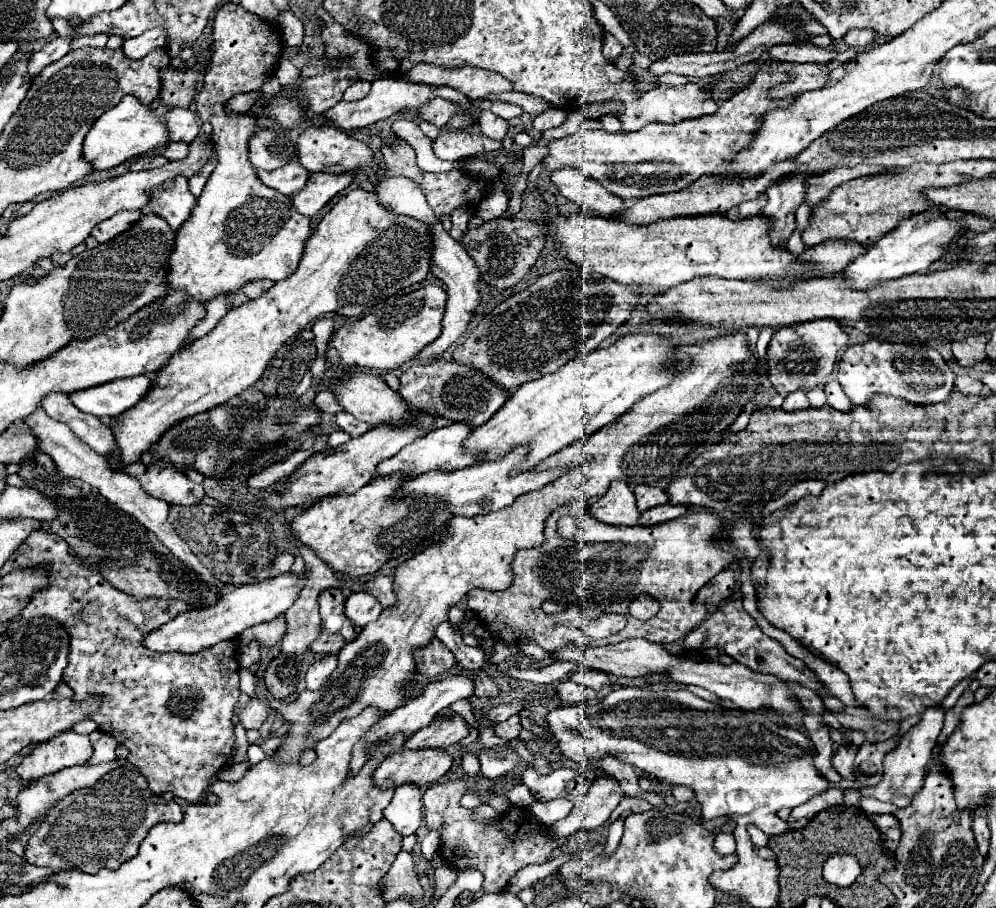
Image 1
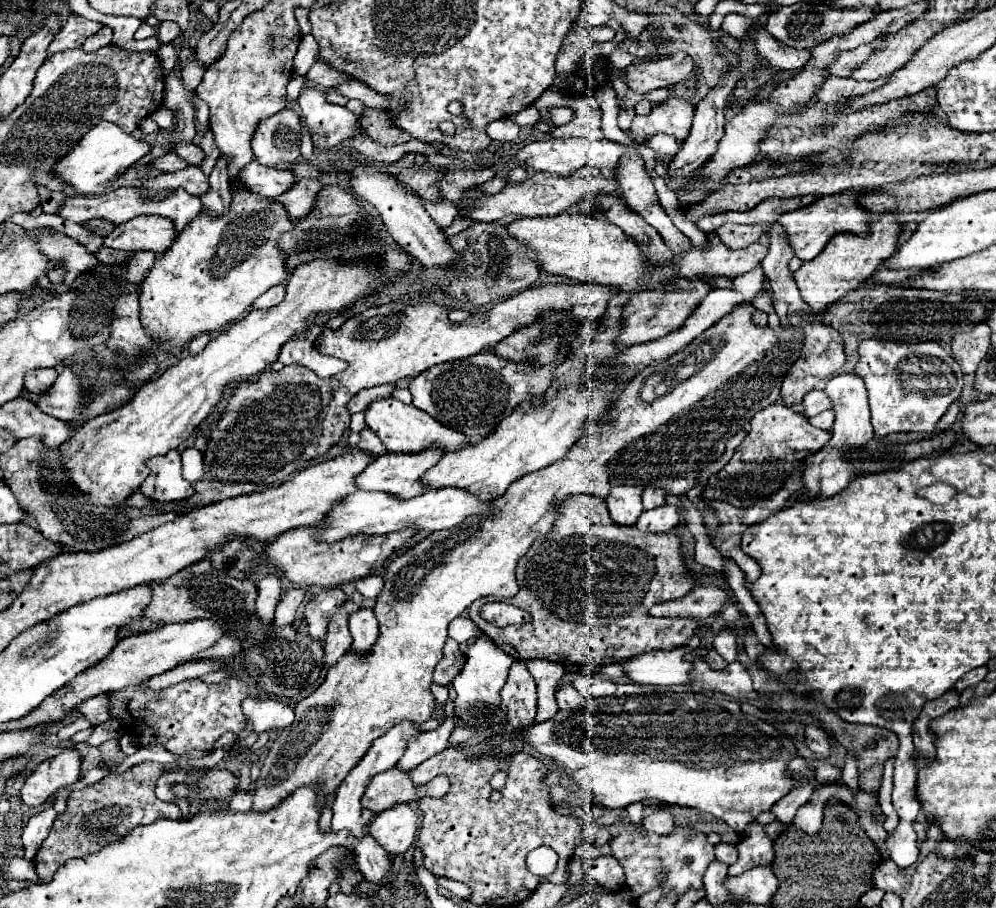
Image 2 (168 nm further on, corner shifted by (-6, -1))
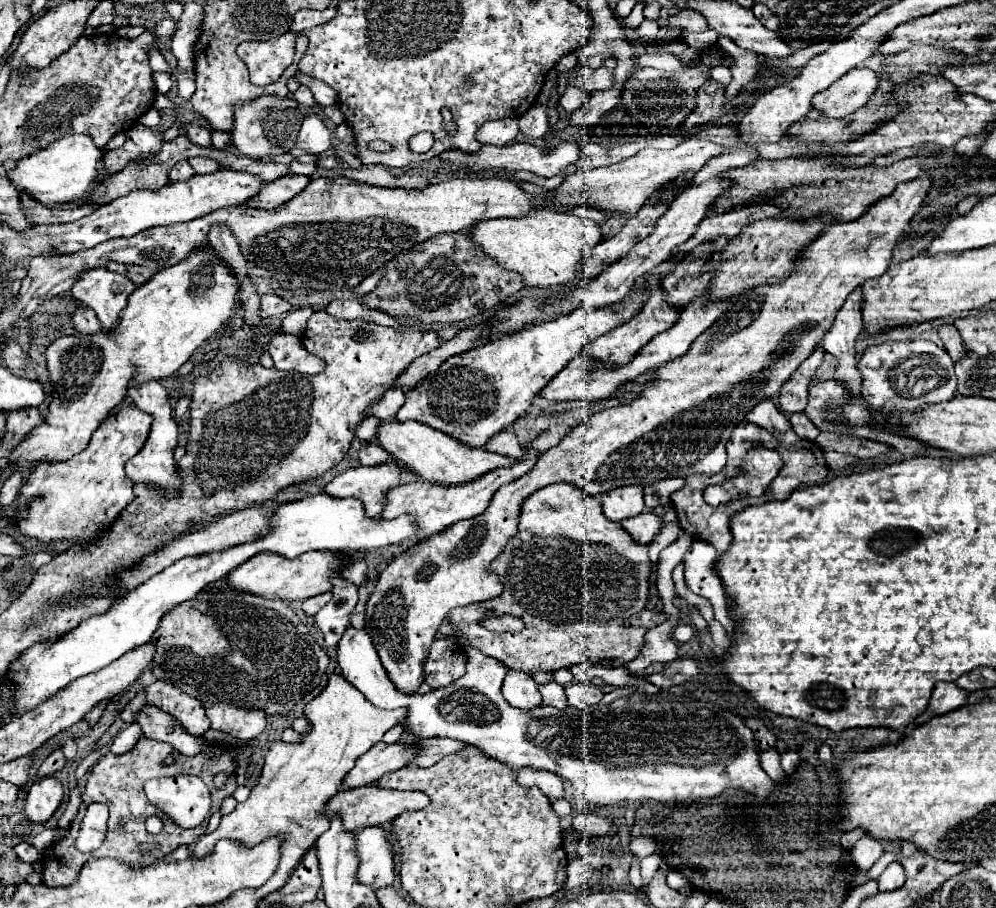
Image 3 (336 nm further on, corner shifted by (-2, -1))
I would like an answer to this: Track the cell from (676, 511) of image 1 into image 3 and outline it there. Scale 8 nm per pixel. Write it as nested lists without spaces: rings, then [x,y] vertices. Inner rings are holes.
[[[642,512],[630,520],[622,520],[622,528],[638,542],[638,544],[650,544],[650,540],[658,534],[662,522],[654,512]]]

